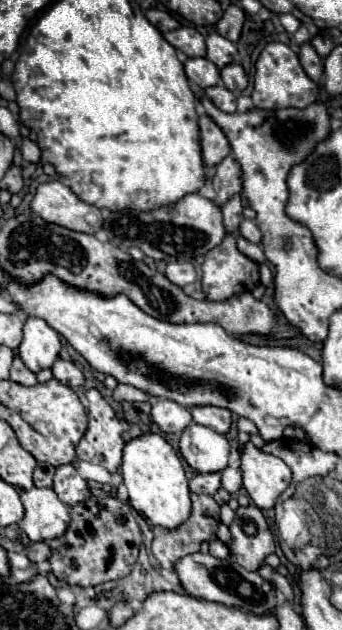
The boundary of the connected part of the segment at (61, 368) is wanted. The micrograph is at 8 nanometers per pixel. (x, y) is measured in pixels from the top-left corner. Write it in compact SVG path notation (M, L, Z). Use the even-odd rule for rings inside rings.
M57 358L51 370L53 370L53 376L55 376L61 384L67 384L67 386L71 386L71 388L75 388L75 390L85 382L81 370L79 370L71 360Z

